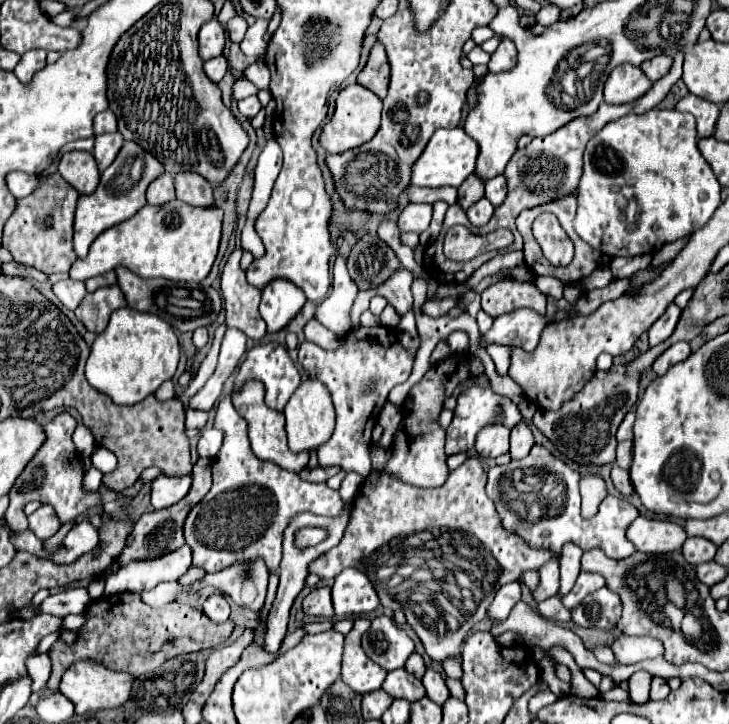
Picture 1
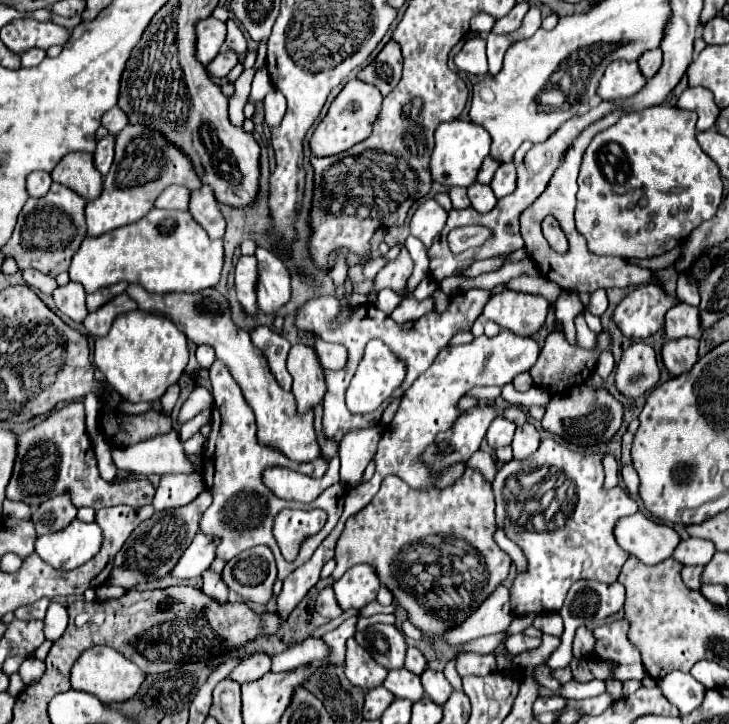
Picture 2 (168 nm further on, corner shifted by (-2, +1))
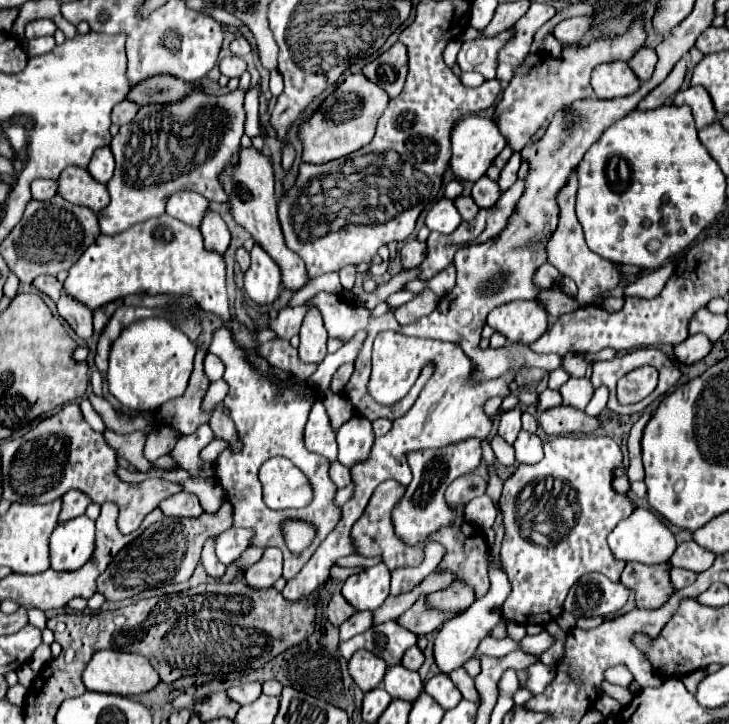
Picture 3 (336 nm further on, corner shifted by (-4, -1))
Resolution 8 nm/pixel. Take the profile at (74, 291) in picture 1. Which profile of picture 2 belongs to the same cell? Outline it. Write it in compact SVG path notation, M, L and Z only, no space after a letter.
M69 282L65 286L57 286L53 298L63 314L67 314L75 322L83 322L87 314L87 306L85 306L85 288L81 284Z

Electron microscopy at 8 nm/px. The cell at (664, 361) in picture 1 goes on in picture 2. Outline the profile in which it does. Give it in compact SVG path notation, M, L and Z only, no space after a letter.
M679 338L665 342L661 350L661 360L669 374L677 376L689 372L697 362L697 348L699 348L697 338Z

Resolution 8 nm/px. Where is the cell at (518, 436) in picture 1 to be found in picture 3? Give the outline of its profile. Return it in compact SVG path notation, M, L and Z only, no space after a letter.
M521 430L513 448L515 448L517 462L521 462L521 464L535 464L543 458L543 442L537 434L529 434L529 432Z

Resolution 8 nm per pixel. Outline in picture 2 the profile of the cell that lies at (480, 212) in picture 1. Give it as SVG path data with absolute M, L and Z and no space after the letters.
M475 182L475 184L471 184L467 190L469 190L471 206L473 206L477 212L485 214L485 212L491 212L491 210L495 208L497 198L495 198L491 186L481 186L481 184Z

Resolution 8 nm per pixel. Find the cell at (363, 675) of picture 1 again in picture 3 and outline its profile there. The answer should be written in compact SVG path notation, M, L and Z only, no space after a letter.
M357 650L353 658L349 660L349 672L355 680L355 684L363 690L369 692L377 688L383 682L387 664L379 656L371 654L369 650Z

